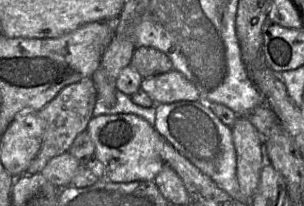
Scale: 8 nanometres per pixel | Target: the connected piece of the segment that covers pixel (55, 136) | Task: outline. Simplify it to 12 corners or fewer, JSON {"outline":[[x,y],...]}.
{"outline":[[92,77],[63,88],[38,114],[41,173],[87,130],[97,101]]}

